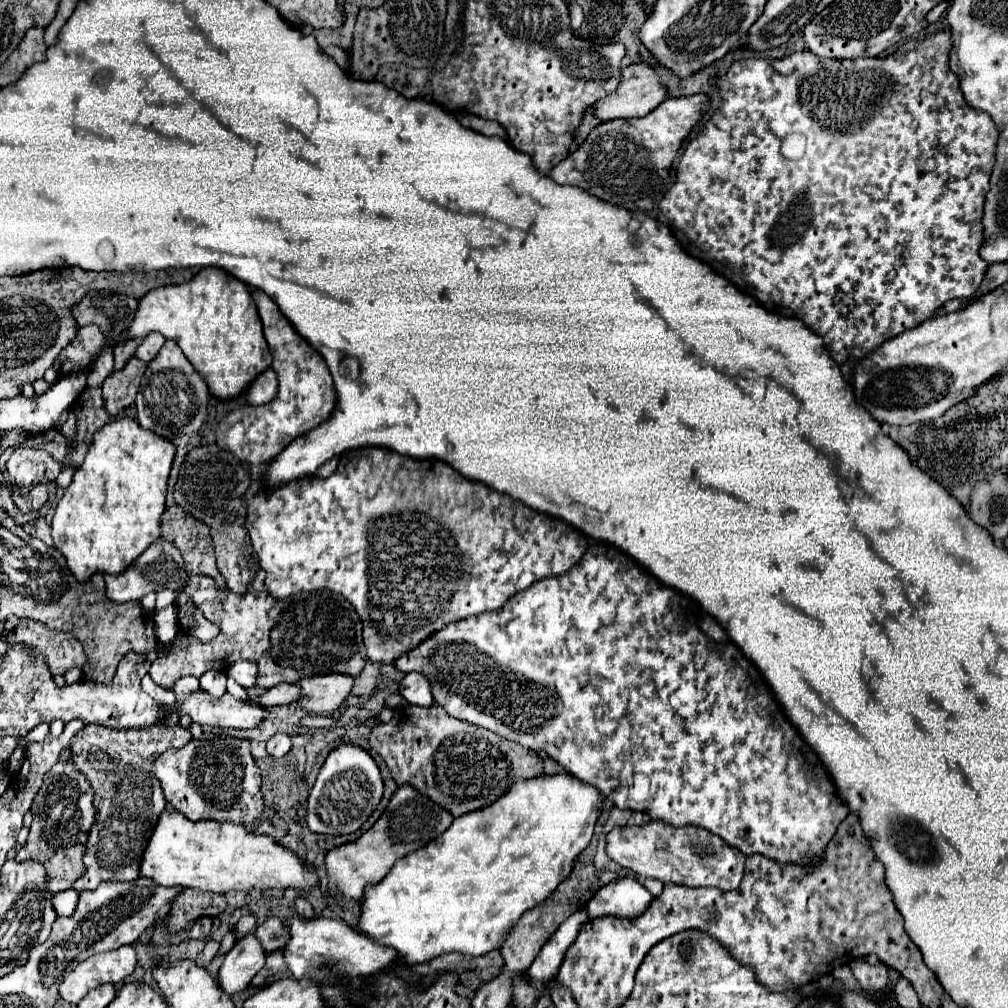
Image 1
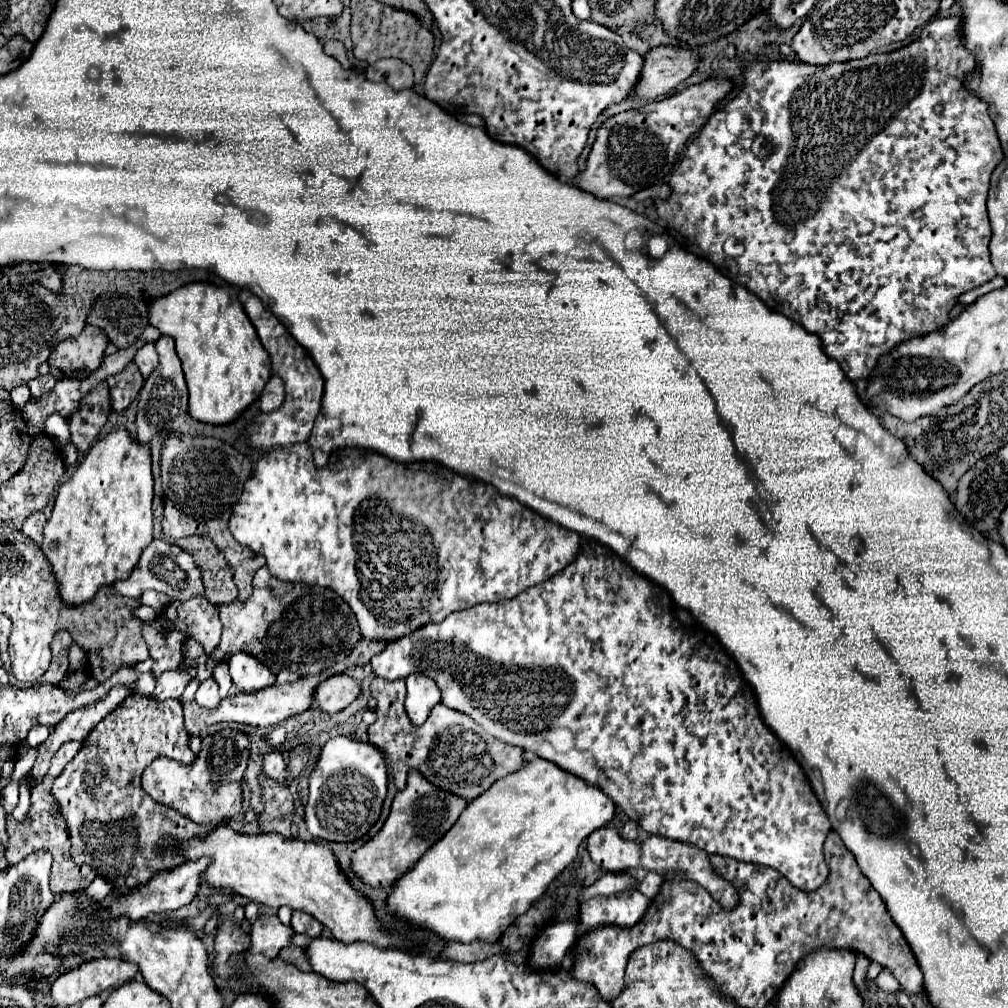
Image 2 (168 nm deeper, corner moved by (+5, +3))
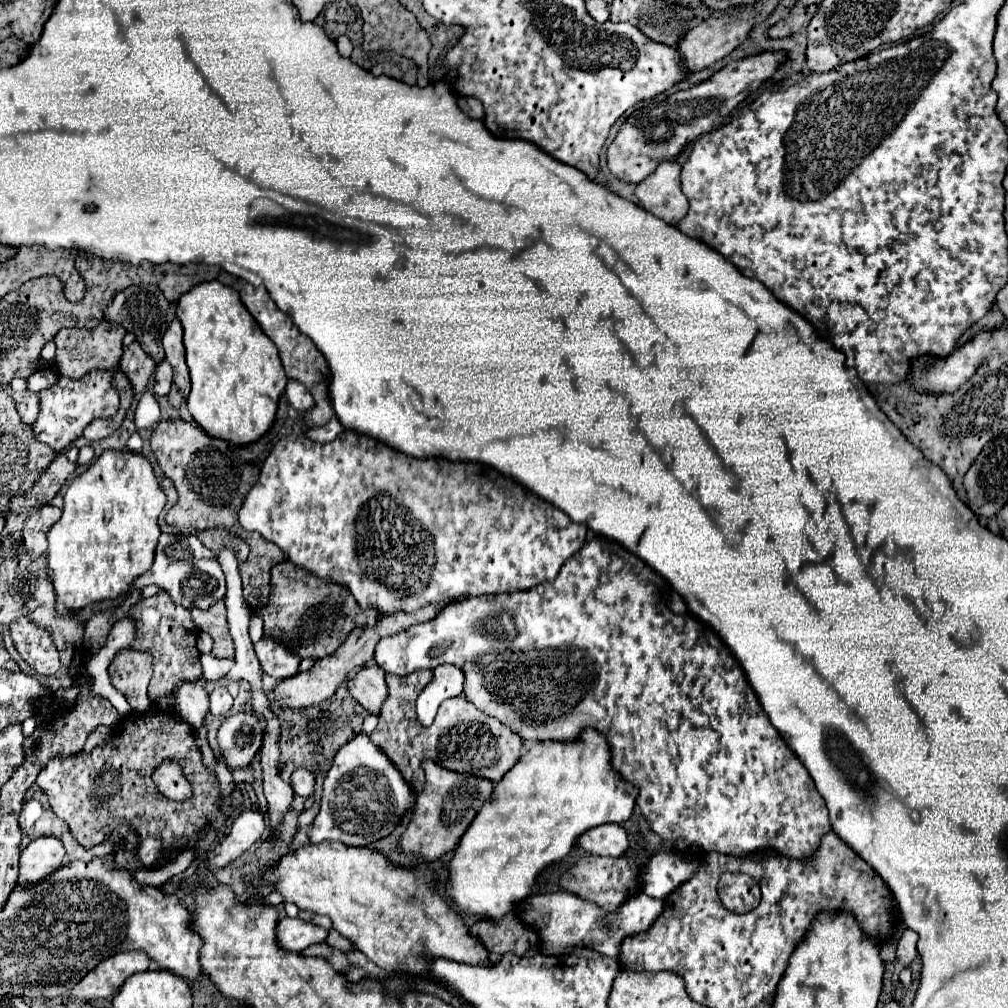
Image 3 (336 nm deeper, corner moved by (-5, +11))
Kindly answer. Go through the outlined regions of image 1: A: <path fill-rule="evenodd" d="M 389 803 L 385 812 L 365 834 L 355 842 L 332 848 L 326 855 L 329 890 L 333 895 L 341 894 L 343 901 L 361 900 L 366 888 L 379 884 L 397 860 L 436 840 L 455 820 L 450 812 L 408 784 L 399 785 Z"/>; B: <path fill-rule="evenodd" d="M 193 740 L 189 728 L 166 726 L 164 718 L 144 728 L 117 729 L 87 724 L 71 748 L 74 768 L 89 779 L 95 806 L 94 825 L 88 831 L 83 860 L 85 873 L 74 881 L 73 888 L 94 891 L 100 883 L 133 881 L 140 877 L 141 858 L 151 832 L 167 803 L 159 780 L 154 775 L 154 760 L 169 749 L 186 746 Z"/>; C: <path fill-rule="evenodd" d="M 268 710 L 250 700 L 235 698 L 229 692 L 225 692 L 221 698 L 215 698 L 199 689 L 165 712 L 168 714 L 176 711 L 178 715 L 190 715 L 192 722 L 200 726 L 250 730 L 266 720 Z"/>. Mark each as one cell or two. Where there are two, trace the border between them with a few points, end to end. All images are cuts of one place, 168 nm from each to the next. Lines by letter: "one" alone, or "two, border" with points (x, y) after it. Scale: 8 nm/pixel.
A: one
B: one
C: one

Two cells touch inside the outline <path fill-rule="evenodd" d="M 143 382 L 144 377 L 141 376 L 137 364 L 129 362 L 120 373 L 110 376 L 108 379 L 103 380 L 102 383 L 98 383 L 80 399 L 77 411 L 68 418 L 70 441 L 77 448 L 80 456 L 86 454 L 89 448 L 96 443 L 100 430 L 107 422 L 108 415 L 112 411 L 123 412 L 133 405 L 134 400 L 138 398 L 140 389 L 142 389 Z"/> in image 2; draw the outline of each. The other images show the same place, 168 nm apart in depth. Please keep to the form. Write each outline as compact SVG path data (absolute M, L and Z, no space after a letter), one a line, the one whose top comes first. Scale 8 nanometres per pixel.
M129 362L120 373L106 379L112 411L123 412L130 408L138 398L143 382L144 377L134 362Z
M106 380L98 383L80 399L77 411L68 418L70 441L80 456L96 443L108 415L112 413Z

